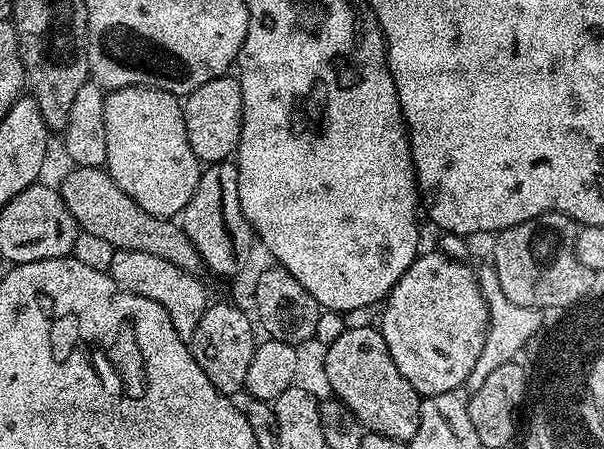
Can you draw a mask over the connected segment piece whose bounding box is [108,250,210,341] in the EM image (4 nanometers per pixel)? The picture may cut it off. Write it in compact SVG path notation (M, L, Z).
M118 250L114 254L114 262L110 266L108 275L122 290L158 302L158 306L162 306L162 310L170 314L170 322L174 322L174 330L178 330L178 338L191 341L194 330L198 330L198 322L202 322L202 314L210 303L208 292L196 274L189 269L174 266L174 262L166 262L166 258L158 258L154 254L142 254L142 250L129 252Z

